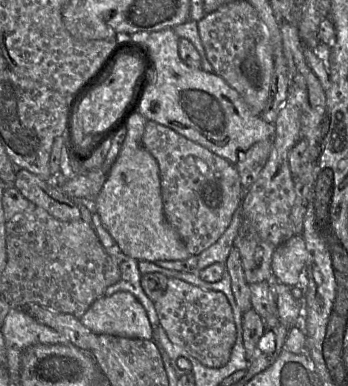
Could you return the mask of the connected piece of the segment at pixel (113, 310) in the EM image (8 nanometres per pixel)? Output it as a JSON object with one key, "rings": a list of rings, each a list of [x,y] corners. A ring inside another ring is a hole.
{"rings":[[[116,292],[97,299],[80,318],[96,334],[152,339],[152,327],[142,304],[129,292]]]}

